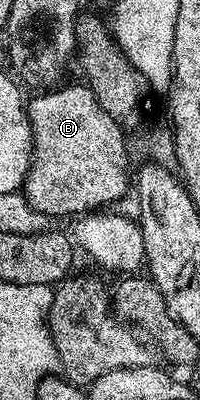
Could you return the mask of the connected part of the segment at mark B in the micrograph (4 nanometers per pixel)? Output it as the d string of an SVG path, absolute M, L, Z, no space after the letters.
M86 83L80 85L67 85L64 89L59 89L56 93L51 91L39 91L35 98L26 102L28 123L31 125L31 166L27 172L27 180L24 181L22 194L26 197L29 207L37 211L42 217L54 219L54 217L71 217L76 215L86 215L92 211L100 210L102 207L111 207L116 203L122 202L128 196L127 193L127 142L128 138L123 133L117 122L113 121L112 116L107 115L102 110L101 104L94 97L94 92Z

